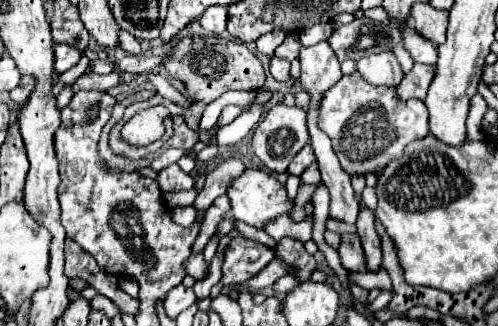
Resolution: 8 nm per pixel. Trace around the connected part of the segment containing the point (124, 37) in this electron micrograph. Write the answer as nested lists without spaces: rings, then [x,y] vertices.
[[[120,30],[120,48],[124,48],[128,54],[142,54],[140,42],[126,30]]]

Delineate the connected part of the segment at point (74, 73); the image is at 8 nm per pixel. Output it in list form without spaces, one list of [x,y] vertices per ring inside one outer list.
[[[85,53],[81,54],[81,59],[79,60],[76,66],[72,67],[70,70],[64,72],[63,74],[59,75],[58,82],[53,86],[53,94],[55,97],[58,96],[59,92],[63,89],[66,85],[72,85],[74,82],[85,73],[90,60],[87,58]]]

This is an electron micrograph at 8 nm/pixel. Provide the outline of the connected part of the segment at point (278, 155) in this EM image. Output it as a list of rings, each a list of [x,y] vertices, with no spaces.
[[[276,104],[266,112],[264,120],[254,130],[252,150],[264,162],[264,166],[268,170],[282,174],[282,172],[286,172],[290,160],[308,144],[308,140],[310,140],[310,136],[308,136],[308,128],[306,128],[306,112],[298,106],[290,108],[286,104]]]

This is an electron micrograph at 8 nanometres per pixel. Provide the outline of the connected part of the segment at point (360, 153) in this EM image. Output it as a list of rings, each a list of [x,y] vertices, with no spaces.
[[[358,72],[350,74],[350,76],[342,76],[340,82],[336,86],[332,86],[322,102],[320,102],[320,118],[318,118],[318,126],[330,136],[334,152],[342,164],[342,168],[352,176],[356,172],[374,172],[380,174],[382,168],[392,160],[402,156],[402,150],[406,148],[406,144],[410,144],[412,140],[418,140],[422,136],[426,136],[430,132],[428,128],[428,112],[422,100],[400,100],[396,96],[394,88],[386,88],[386,86],[374,86],[368,84],[366,80],[362,80],[362,76]]]

